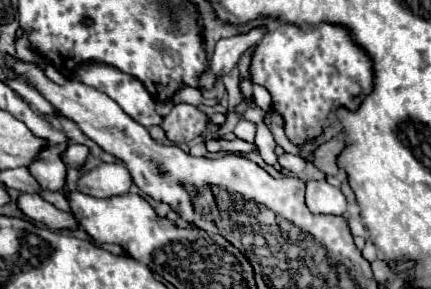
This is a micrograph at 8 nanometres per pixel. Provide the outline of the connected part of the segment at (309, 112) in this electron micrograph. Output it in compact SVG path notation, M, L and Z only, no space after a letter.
M321 23L317 27L293 27L293 25L277 25L257 45L257 51L253 53L253 65L251 65L251 77L253 83L263 85L271 97L275 109L285 117L285 133L295 143L301 145L307 139L313 139L321 133L321 125L327 121L329 113L337 105L345 105L349 109L357 109L361 103L361 93L369 93L373 85L373 63L365 55L361 47L353 43L349 37L349 31L341 25L329 25Z

